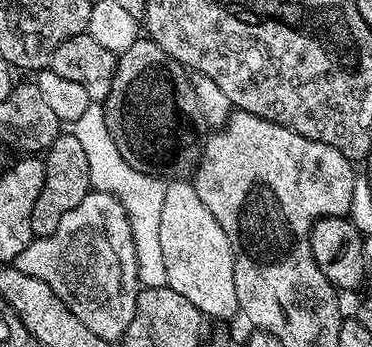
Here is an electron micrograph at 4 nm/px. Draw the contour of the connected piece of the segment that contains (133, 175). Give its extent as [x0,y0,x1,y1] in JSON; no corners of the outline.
[69,103,167,289]

